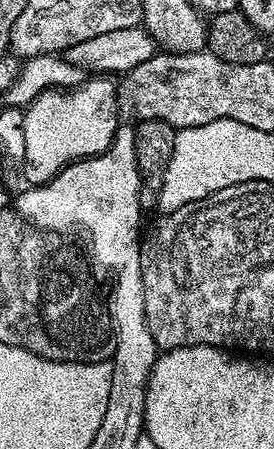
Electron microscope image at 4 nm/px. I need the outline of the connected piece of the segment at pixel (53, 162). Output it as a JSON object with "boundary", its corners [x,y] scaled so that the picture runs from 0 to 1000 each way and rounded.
{"boundary":[[[343,167],[259,198],[161,200],[99,232],[80,265],[80,385],[99,414],[153,414],[248,365],[369,345],[416,318],[438,267],[431,198],[409,178]]]}

